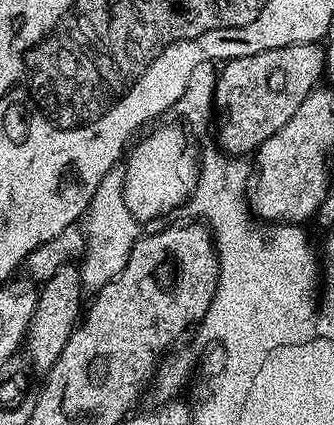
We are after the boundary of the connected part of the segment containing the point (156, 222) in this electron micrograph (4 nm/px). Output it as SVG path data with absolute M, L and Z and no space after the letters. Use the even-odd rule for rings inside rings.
M109 175L97 186L97 194L87 205L85 213L85 231L87 234L87 249L81 261L83 286L87 290L104 288L121 270L125 270L125 262L129 262L129 254L133 246L142 236L146 236L143 228L155 228L158 232L163 229L163 212L155 216L137 216L131 212L127 204L127 184L119 188L119 177Z

